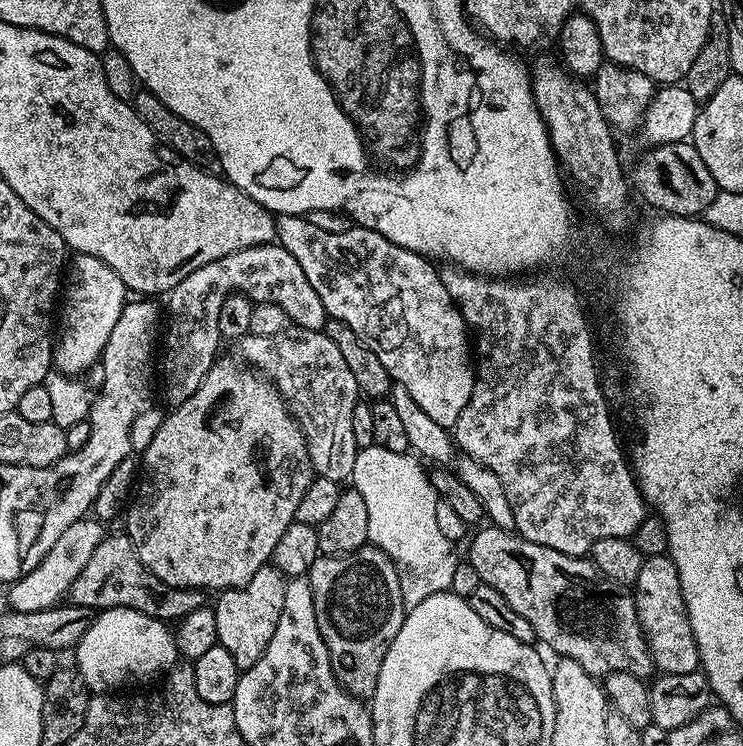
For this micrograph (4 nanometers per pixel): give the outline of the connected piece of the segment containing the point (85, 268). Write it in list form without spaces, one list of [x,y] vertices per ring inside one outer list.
[[[90,254],[73,255],[66,268],[66,283],[62,288],[62,303],[58,308],[58,335],[52,350],[55,371],[79,377],[84,374],[80,372],[87,368],[92,368],[95,364],[97,367],[125,303],[126,289],[122,278],[118,278],[118,274],[114,274],[114,270],[106,266],[106,262]]]

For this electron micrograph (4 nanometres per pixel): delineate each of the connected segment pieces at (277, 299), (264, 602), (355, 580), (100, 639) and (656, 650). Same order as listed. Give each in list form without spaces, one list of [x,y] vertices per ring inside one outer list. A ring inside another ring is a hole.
[[[279,242],[234,250],[234,254],[226,254],[226,258],[218,258],[214,262],[206,262],[206,266],[198,266],[194,274],[186,274],[186,278],[182,278],[182,282],[178,282],[178,286],[174,286],[166,296],[168,333],[165,336],[163,333],[162,348],[164,344],[164,400],[168,406],[186,402],[186,398],[190,398],[190,394],[194,394],[194,390],[202,386],[202,378],[206,378],[210,366],[216,363],[221,351],[219,348],[222,347],[218,334],[218,310],[222,310],[224,299],[237,294],[247,296],[253,304],[274,302],[274,306],[279,306],[297,328],[319,332],[330,318],[328,311],[322,306],[322,298],[318,298],[318,290],[310,286],[310,278],[306,278],[306,273],[302,266],[298,266],[294,254],[290,254],[290,250],[286,250]]]
[[[266,566],[240,588],[226,588],[217,595],[220,597],[214,601],[216,642],[230,652],[230,658],[234,658],[241,670],[254,666],[262,658],[270,638],[274,638],[287,585],[288,580],[277,568]]]
[[[371,546],[345,556],[321,554],[310,566],[307,578],[314,594],[314,618],[318,622],[318,634],[322,634],[322,642],[326,642],[334,678],[338,678],[338,682],[351,696],[371,698],[378,686],[378,670],[382,670],[382,658],[386,658],[390,642],[394,642],[398,630],[402,630],[406,615],[402,586],[398,582],[398,570],[394,562],[381,548]]]
[[[129,608],[103,609],[93,619],[86,634],[82,634],[75,646],[74,655],[75,671],[80,673],[80,679],[92,694],[128,690],[131,684],[151,685],[167,674],[178,660],[173,629],[165,621],[155,620]]]
[[[649,556],[642,562],[632,597],[636,603],[640,629],[652,652],[653,665],[664,674],[690,674],[697,671],[700,666],[698,646],[690,630],[678,570],[669,556]]]

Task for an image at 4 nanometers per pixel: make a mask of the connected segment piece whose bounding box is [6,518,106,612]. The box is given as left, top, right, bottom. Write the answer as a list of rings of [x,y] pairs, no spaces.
[[[95,518],[70,522],[70,526],[66,526],[66,531],[58,537],[58,542],[50,546],[46,558],[42,558],[42,562],[38,562],[38,566],[34,566],[34,570],[30,570],[28,576],[7,585],[7,607],[17,612],[37,612],[57,607],[67,597],[74,578],[78,578],[86,562],[90,562],[94,550],[98,550],[98,546],[104,540],[104,528],[105,525]]]

